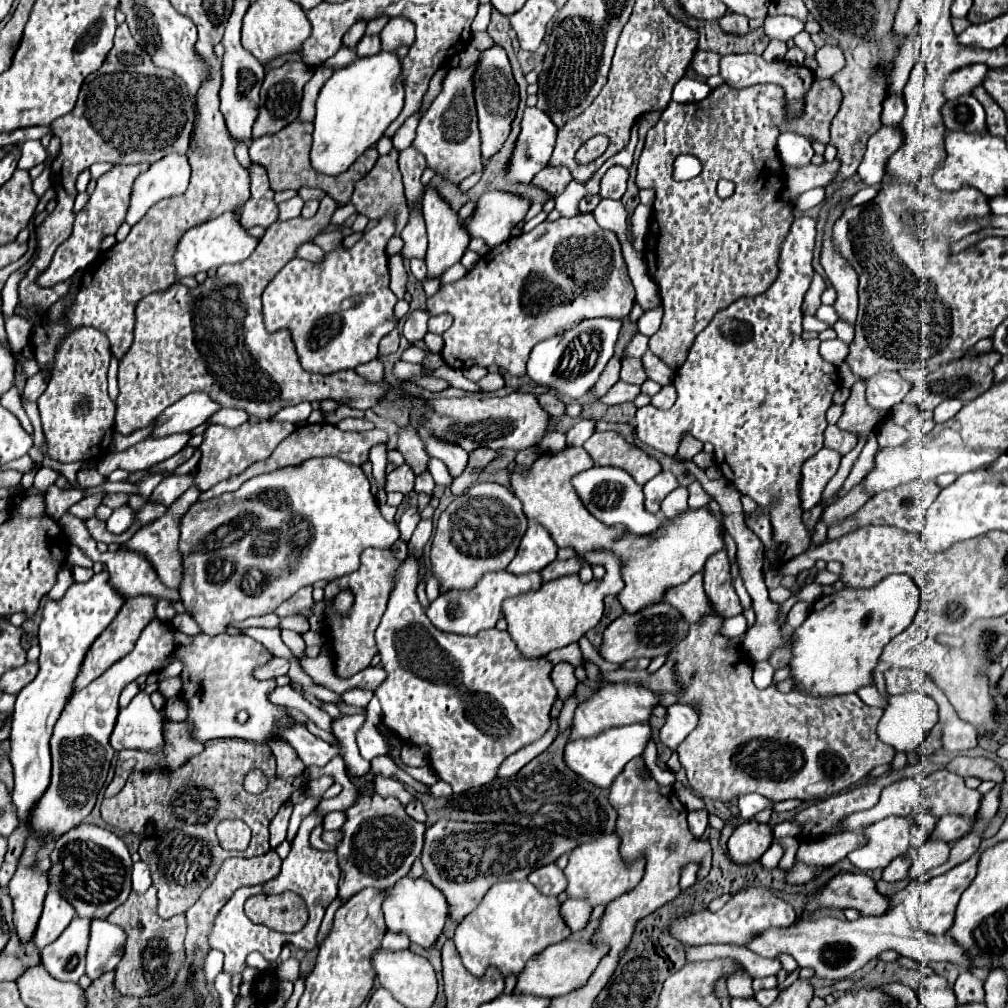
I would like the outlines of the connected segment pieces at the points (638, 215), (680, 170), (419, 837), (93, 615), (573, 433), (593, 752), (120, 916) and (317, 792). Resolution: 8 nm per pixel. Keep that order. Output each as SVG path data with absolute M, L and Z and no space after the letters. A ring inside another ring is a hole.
M638 205L632 215L632 234L634 235L632 245L636 251L643 251L646 246L650 217L652 217L652 207L648 205Z
M680 155L673 165L673 177L677 181L689 180L696 177L702 170L700 161L691 155Z
M374 785L358 789L358 803L346 811L346 823L342 827L344 839L336 847L342 877L338 897L348 901L352 895L362 891L364 887L388 889L398 879L408 875L412 863L422 851L424 843L424 823L414 821L406 815L404 807L396 797L380 797L374 791Z
M104 569L94 575L88 583L74 583L64 599L48 601L42 609L42 623L38 631L38 641L42 647L40 653L40 671L32 683L28 683L16 699L12 733L10 733L10 763L14 769L14 791L12 801L18 809L18 817L24 823L30 815L30 809L44 795L50 781L50 747L52 727L60 717L68 697L74 691L74 681L80 673L82 661L100 637L100 633L112 623L120 607L126 603L124 595L110 585L110 575Z
M580 419L572 429L566 431L566 445L568 447L580 447L584 441L594 433L594 421L590 419Z
M632 723L626 727L616 727L616 729L604 729L604 733L598 733L592 739L580 739L580 741L570 741L566 745L564 751L564 761L566 765L578 773L580 777L584 777L586 781L594 783L596 787L610 787L612 781L616 779L616 775L622 773L624 765L634 759L640 757L648 745L652 737L652 729L648 723Z
M150 887L146 893L132 891L128 901L120 905L110 917L110 923L122 927L128 935L126 951L116 967L116 989L122 995L152 995L166 989L178 967L184 961L184 935L186 935L186 917L174 915L170 919L160 919L156 913L156 889Z
M322 775L322 777L314 779L314 781L310 781L310 785L308 785L308 793L314 795L316 799L322 799L322 793L324 793L332 783L334 783L334 779L332 779L330 775Z

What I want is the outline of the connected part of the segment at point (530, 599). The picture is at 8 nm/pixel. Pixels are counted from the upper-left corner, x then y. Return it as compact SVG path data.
M616 557L612 559L612 571L608 571L600 581L592 579L590 583L582 583L578 575L566 575L548 581L536 591L528 591L504 601L508 633L512 635L522 655L544 657L554 649L576 643L588 629L592 629L602 617L602 599L606 595L618 595L622 587L624 581L620 577L620 561Z

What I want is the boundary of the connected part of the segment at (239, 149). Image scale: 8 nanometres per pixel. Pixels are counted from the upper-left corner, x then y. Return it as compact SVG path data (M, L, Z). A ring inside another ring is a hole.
M234 141L234 143L235 143L234 153L237 160L245 169L248 169L252 163L248 153L250 143L237 141Z

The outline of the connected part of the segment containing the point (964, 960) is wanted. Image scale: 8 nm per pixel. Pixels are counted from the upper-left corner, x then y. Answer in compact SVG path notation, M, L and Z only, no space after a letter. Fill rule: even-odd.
M896 905L882 917L858 917L856 921L842 921L834 917L800 919L788 929L768 929L768 933L760 933L756 941L748 943L748 949L768 959L774 959L780 953L788 953L802 969L808 967L816 977L822 977L826 981L846 979L886 949L892 949L904 957L912 957L924 965L932 961L946 961L962 963L968 969L974 967L972 961L968 961L968 953L964 953L964 949L960 949L960 945L956 945L950 935L932 937L930 933L924 933L924 929L912 929L902 905Z

